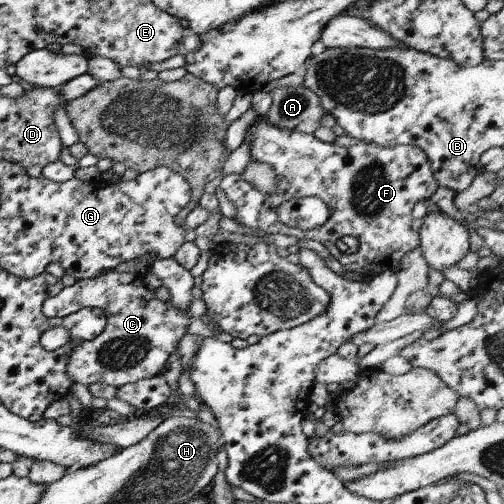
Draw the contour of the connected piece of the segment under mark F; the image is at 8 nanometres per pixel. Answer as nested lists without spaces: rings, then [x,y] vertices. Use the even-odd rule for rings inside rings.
[[[261,116],[258,119],[254,120],[254,123],[249,126],[246,135],[244,136],[244,140],[247,140],[249,146],[249,156],[251,161],[255,162],[265,162],[268,164],[275,173],[275,190],[270,192],[269,194],[263,194],[260,190],[256,190],[251,184],[247,183],[243,180],[241,174],[231,174],[227,176],[219,176],[221,178],[221,182],[218,187],[223,191],[227,200],[233,203],[233,208],[236,209],[235,221],[239,224],[243,224],[247,228],[251,228],[251,230],[259,230],[259,232],[263,232],[263,234],[270,233],[279,233],[295,236],[297,239],[311,239],[320,242],[327,250],[329,251],[330,256],[333,256],[339,264],[344,268],[345,271],[355,271],[363,276],[374,277],[375,275],[381,274],[382,272],[395,272],[397,268],[399,268],[400,260],[403,258],[403,255],[410,250],[413,250],[418,245],[418,234],[411,230],[411,210],[415,204],[420,203],[423,199],[429,198],[430,194],[437,188],[438,184],[435,182],[434,176],[431,174],[430,162],[428,161],[427,155],[420,150],[419,147],[401,144],[395,145],[392,147],[382,147],[376,145],[375,143],[366,143],[365,141],[359,141],[357,144],[354,144],[352,147],[339,147],[334,145],[333,143],[324,143],[315,139],[312,134],[300,133],[297,131],[290,131],[287,129],[282,129],[269,122],[264,121]],[[299,196],[317,196],[322,201],[323,204],[327,207],[329,211],[327,220],[318,227],[309,230],[300,230],[295,229],[293,227],[288,227],[284,225],[282,222],[279,222],[274,217],[274,208],[278,207],[282,202],[288,201],[289,199],[299,198]],[[343,236],[353,236],[355,240],[357,240],[358,245],[355,252],[351,254],[337,252],[335,247],[335,242],[339,240],[339,238],[343,238]]]

